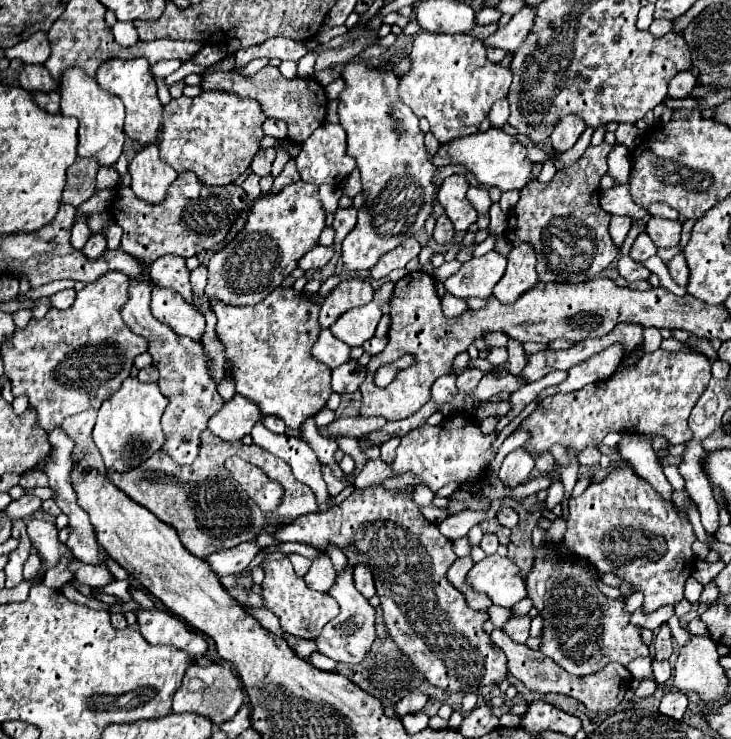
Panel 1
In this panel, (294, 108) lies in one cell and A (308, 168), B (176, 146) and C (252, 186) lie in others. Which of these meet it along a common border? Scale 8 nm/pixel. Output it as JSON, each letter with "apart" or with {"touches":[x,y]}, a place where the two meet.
{"A":{"touches":[312,132]},"B":{"touches":[240,97]},"C":"apart"}

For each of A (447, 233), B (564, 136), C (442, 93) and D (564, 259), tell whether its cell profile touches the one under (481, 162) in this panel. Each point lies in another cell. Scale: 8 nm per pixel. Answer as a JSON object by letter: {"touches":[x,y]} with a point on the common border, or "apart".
{"A":"apart","B":"apart","C":{"touches":[459,137]},"D":{"touches":[525,186]}}

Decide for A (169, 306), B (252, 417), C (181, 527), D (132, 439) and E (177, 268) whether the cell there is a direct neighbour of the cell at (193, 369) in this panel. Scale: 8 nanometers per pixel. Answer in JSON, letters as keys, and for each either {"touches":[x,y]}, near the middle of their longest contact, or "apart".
{"A":{"touches":[164,322]},"B":{"touches":[214,415]},"C":{"touches":[183,463]},"D":{"touches":[163,412]},"E":{"touches":[149,274]}}

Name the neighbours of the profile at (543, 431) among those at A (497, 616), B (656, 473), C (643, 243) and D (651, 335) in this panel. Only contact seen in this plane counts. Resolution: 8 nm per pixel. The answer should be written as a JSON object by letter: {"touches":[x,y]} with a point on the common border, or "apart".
{"A":"apart","B":{"touches":[635,432]},"C":"apart","D":{"touches":[652,350]}}

